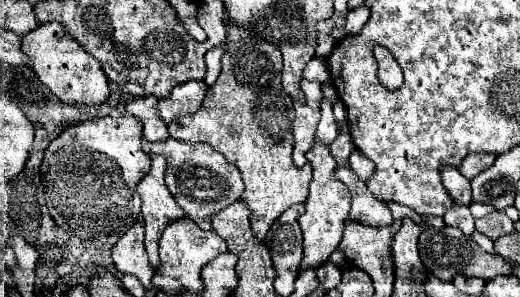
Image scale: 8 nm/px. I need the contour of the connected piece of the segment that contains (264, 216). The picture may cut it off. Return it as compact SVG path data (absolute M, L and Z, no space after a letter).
M234 27L228 29L222 73L206 91L202 107L194 115L180 115L168 125L170 137L188 143L210 143L238 167L244 181L242 203L252 211L250 227L258 241L264 241L270 225L292 205L304 203L312 167L296 169L292 163L292 99L282 89L282 55L278 47L258 35Z

